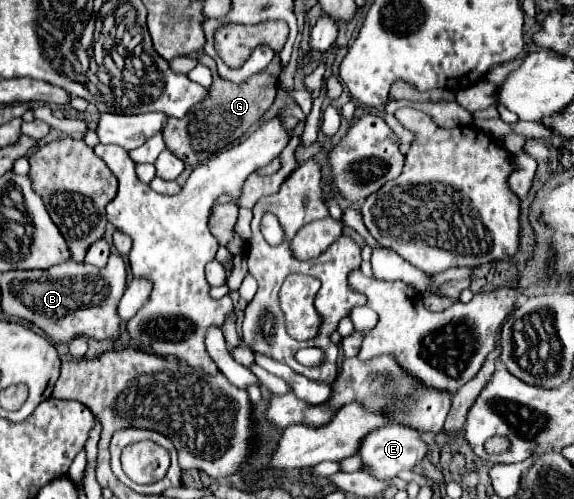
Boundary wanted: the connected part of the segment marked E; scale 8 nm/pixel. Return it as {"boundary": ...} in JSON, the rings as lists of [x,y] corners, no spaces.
{"boundary":[[[388,425],[384,429],[372,431],[368,437],[364,437],[358,455],[362,457],[366,469],[378,477],[378,479],[390,479],[396,477],[396,473],[408,469],[412,471],[428,453],[428,445],[422,441],[420,431],[412,429],[410,425]]]}

